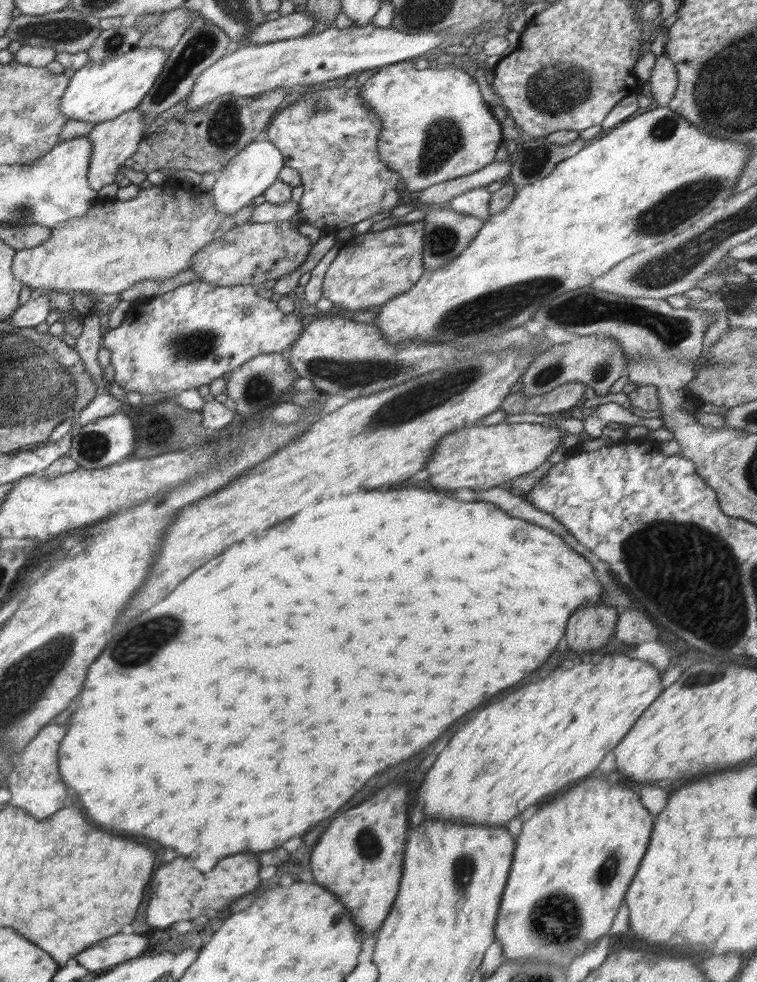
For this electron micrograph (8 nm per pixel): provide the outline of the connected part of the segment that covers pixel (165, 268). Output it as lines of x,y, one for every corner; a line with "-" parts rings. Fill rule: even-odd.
172,177
160,185
152,185
139,193
132,200
106,202
92,206
84,217
70,219
52,229
51,238
35,246
19,250
15,255
12,269
14,276
32,289
88,291
100,294
116,294
140,283
141,280
164,280
172,278
178,271
188,270
193,256
208,243
214,242
225,232
237,226
250,223
254,204
238,211
236,215
218,215
214,208
211,191
204,191
197,186
184,188
-
202,197
202,203
196,199

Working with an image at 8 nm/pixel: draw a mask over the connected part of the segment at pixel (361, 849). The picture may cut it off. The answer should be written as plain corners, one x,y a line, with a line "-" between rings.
392,784
382,788
378,794
358,804
356,808
338,816
332,826
316,841
311,854
310,869
313,882
323,886
326,891
336,895
345,910
352,916
359,934
372,936
381,928
387,918
392,903
396,900
403,873
403,856
407,845
406,830
408,824
408,791
406,786

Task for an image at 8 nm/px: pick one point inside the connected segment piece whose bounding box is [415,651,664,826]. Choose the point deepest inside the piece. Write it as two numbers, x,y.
508,758

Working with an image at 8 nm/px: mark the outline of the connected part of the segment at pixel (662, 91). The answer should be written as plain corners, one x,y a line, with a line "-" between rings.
667,54
657,56
655,63
656,66
650,76
653,102
658,107
668,107
679,84
678,75
676,75
673,60
670,60

